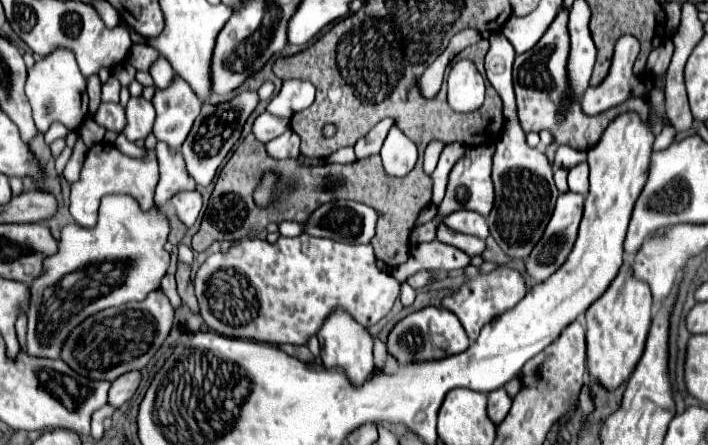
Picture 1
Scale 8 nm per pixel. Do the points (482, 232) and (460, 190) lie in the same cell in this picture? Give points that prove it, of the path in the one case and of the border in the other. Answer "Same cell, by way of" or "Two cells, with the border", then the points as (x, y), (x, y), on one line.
Two cells, with the border (442, 219), (450, 213), (464, 209), (477, 211), (480, 215), (487, 218)

